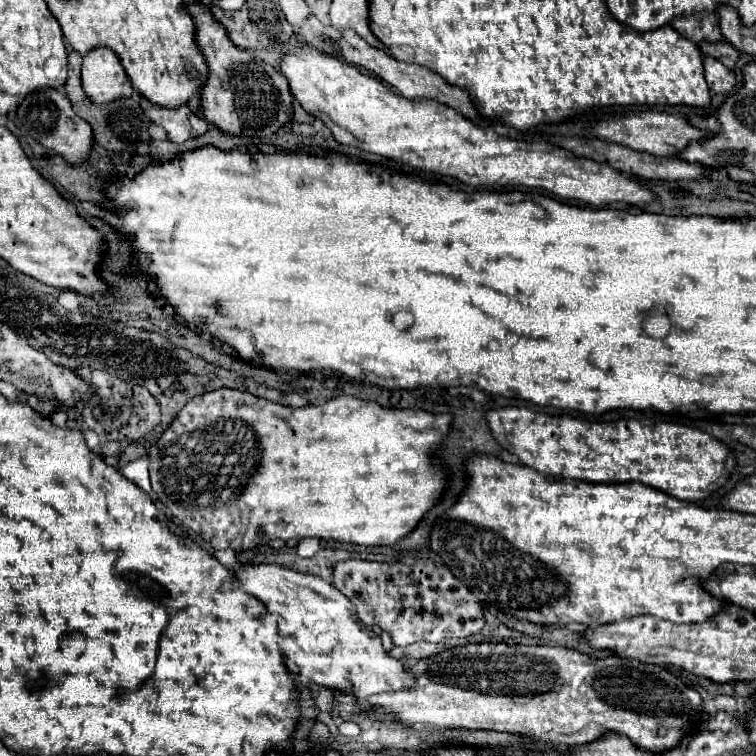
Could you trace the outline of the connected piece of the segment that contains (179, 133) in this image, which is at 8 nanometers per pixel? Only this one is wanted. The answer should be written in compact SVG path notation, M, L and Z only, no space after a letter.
M141 97L141 105L143 113L147 113L147 117L153 123L161 125L167 131L169 139L175 143L203 135L207 131L207 123L201 117L197 117L187 105L181 105L179 109L167 109L149 103L145 97Z

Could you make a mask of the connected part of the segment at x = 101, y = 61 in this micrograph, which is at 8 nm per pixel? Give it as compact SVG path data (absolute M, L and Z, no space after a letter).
M95 47L83 57L81 75L85 95L93 103L109 103L133 93L121 59L107 47Z

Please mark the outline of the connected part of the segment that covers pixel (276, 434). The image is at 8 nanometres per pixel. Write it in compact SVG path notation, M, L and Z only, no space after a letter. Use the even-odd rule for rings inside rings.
M219 389L211 393L203 393L203 397L191 399L169 425L169 429L157 439L149 449L149 473L151 473L151 487L157 499L169 509L171 515L179 517L189 529L195 531L199 539L209 543L215 551L219 549L233 549L245 551L259 545L265 545L271 539L303 539L303 537L317 537L317 539L333 539L353 545L393 545L411 533L423 515L439 501L445 489L445 471L441 465L433 461L433 453L437 451L439 443L447 437L451 427L451 415L443 413L427 413L427 411L411 411L411 409L385 409L373 401L363 401L351 395L341 395L329 399L323 405L305 405L299 409L273 403L261 397L255 397L248 392L233 389ZM259 529L263 529L265 539L259 539Z

